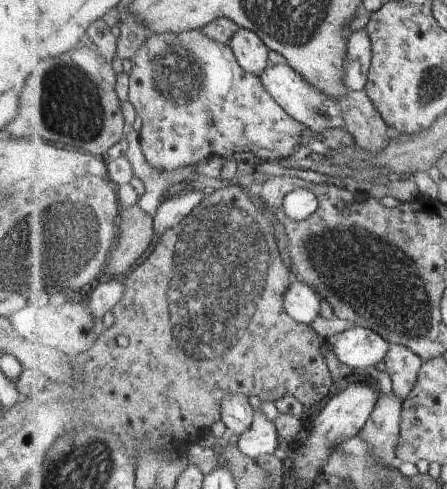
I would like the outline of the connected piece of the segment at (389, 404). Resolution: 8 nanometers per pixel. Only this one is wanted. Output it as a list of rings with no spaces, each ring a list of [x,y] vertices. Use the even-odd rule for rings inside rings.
[[[393,390],[381,394],[378,406],[359,434],[372,446],[370,453],[392,467],[399,463],[396,452],[401,434],[402,404],[402,398]]]

